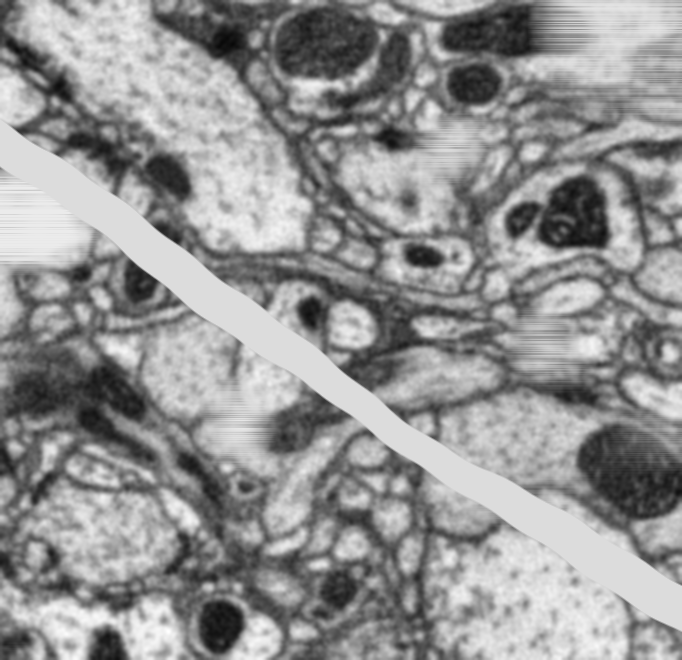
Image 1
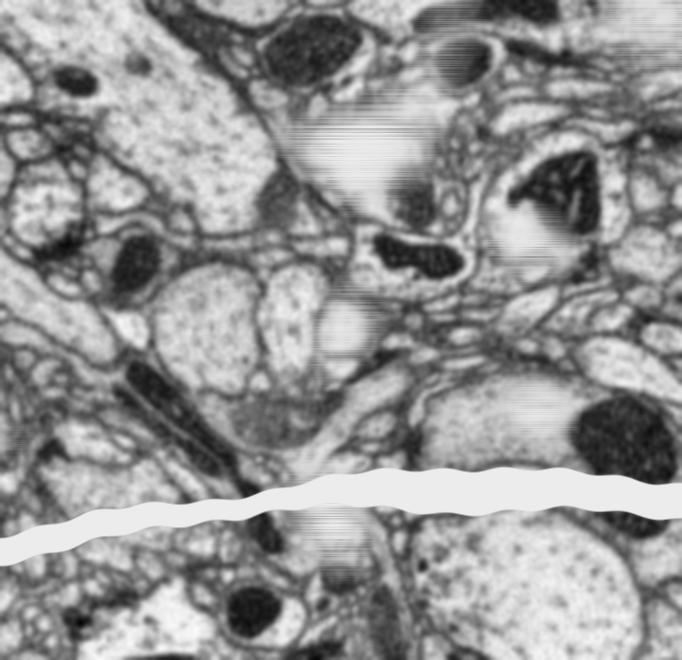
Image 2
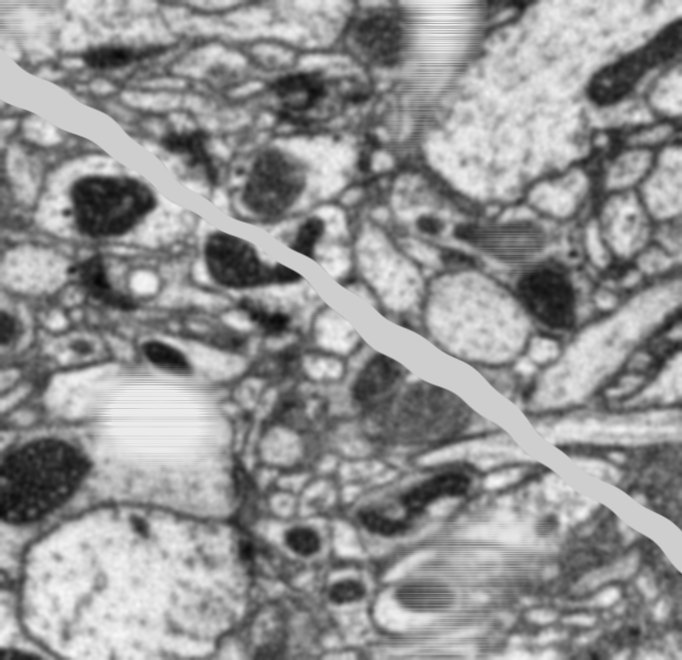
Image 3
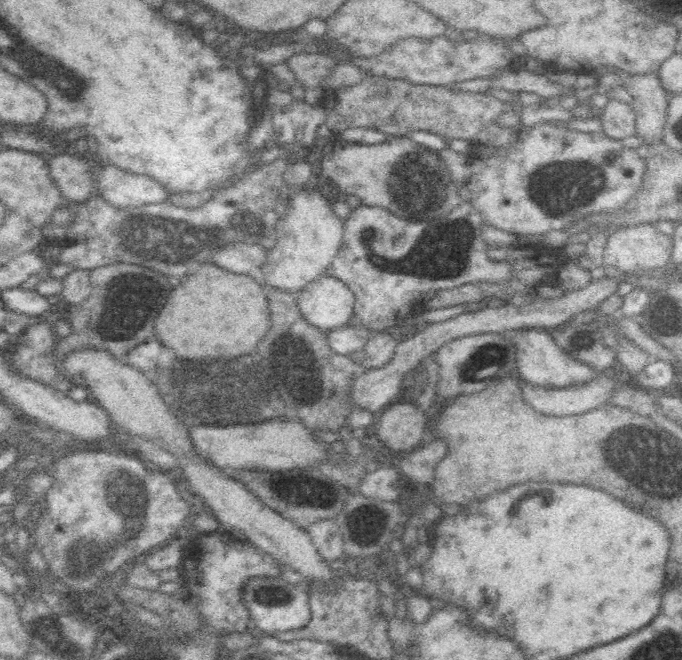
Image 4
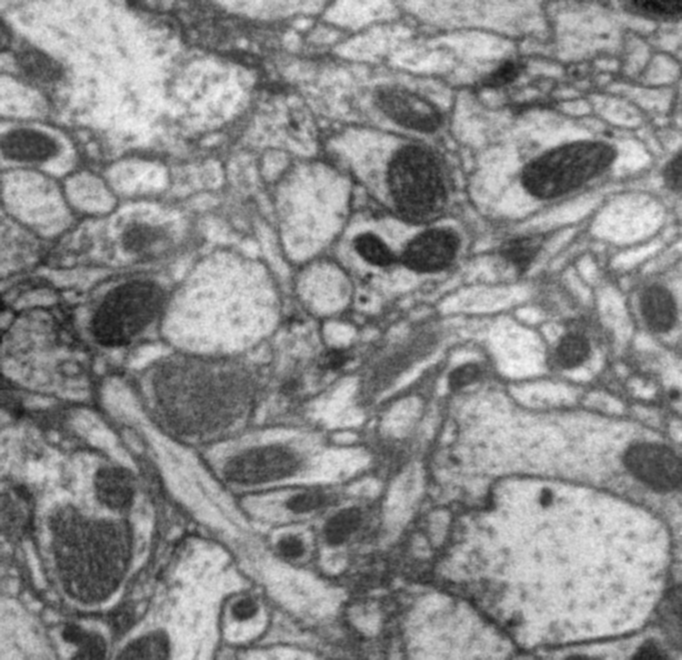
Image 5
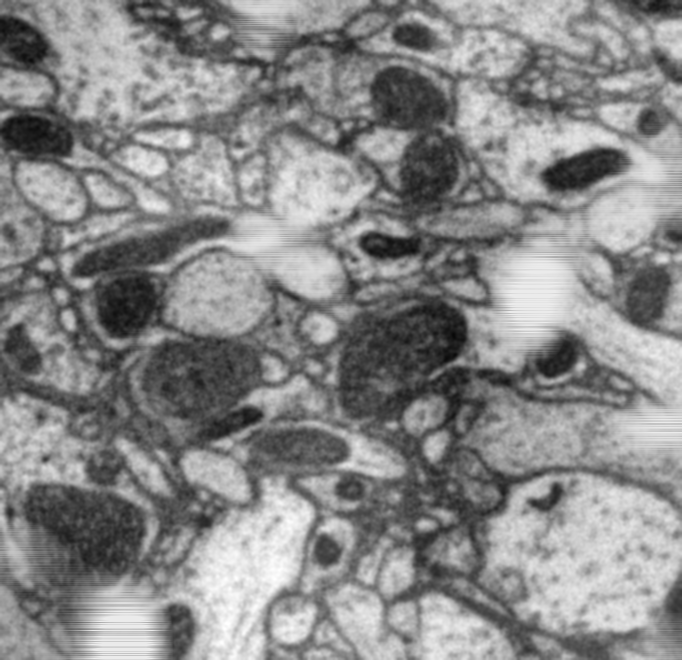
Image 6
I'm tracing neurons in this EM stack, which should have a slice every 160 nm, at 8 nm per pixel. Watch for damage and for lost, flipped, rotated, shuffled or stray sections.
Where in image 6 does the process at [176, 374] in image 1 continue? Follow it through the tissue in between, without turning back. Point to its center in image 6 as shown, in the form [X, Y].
[219, 295]

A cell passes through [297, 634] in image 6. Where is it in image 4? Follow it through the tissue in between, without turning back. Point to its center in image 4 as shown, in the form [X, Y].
[275, 606]

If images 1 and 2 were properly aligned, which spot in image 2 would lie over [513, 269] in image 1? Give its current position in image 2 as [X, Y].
[507, 270]

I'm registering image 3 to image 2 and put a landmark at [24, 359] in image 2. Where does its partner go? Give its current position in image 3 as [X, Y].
[650, 383]

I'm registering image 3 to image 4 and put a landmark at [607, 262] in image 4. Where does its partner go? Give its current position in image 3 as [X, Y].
[71, 266]

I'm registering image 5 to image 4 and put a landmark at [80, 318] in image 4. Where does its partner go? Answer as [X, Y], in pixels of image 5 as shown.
[77, 325]

